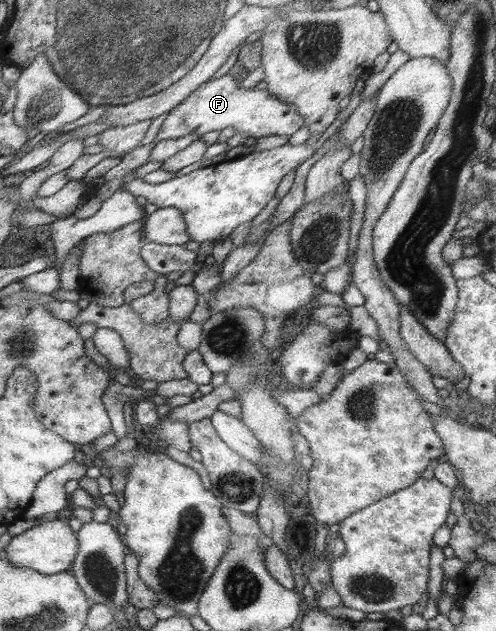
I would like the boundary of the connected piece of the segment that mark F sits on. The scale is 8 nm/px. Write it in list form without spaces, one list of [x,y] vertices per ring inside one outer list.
[[[235,72],[227,73],[218,79],[208,80],[171,110],[166,115],[157,137],[151,143],[138,146],[131,152],[126,153],[117,166],[103,175],[104,182],[126,176],[132,178],[132,180],[138,178],[138,168],[148,162],[153,148],[162,140],[179,139],[188,135],[196,135],[198,138],[202,138],[208,131],[228,129],[256,138],[266,137],[267,135],[291,136],[301,127],[304,127],[304,121],[296,111],[294,104],[281,102],[267,89],[242,88]]]

